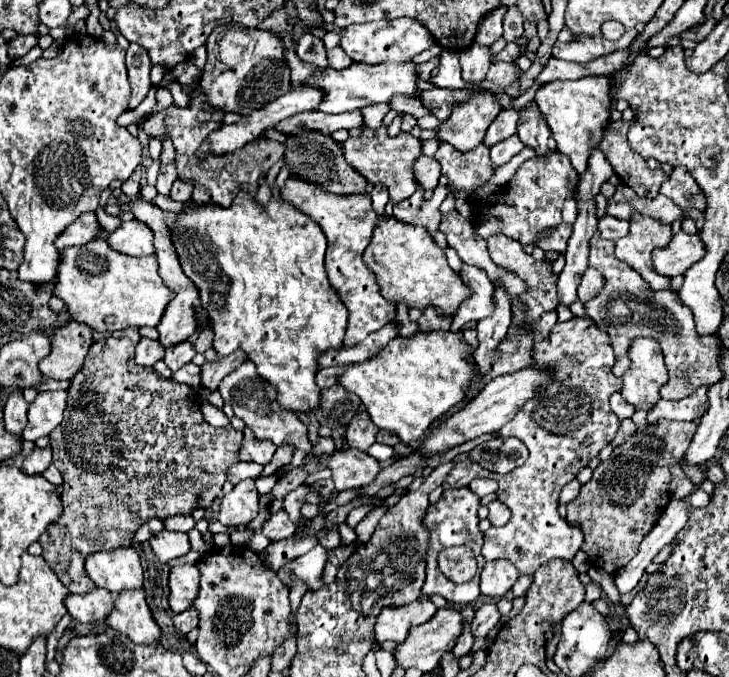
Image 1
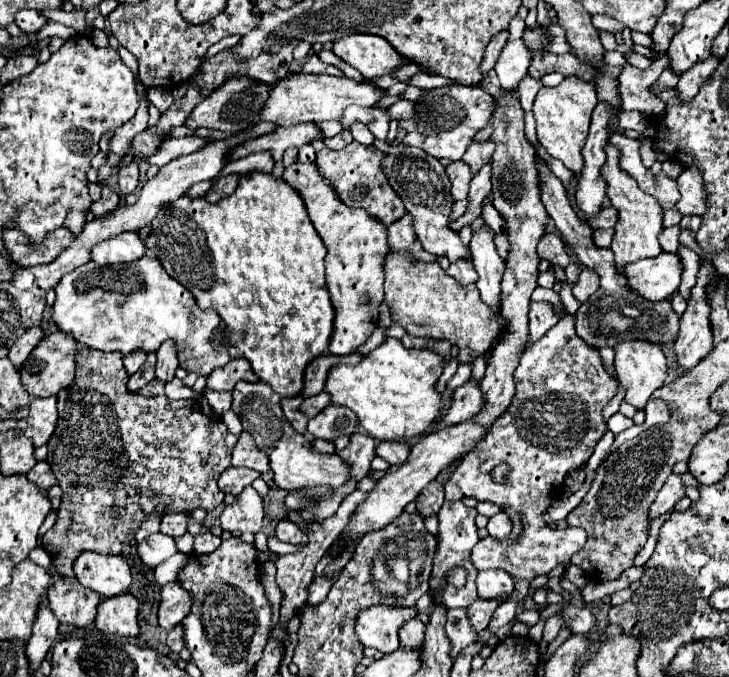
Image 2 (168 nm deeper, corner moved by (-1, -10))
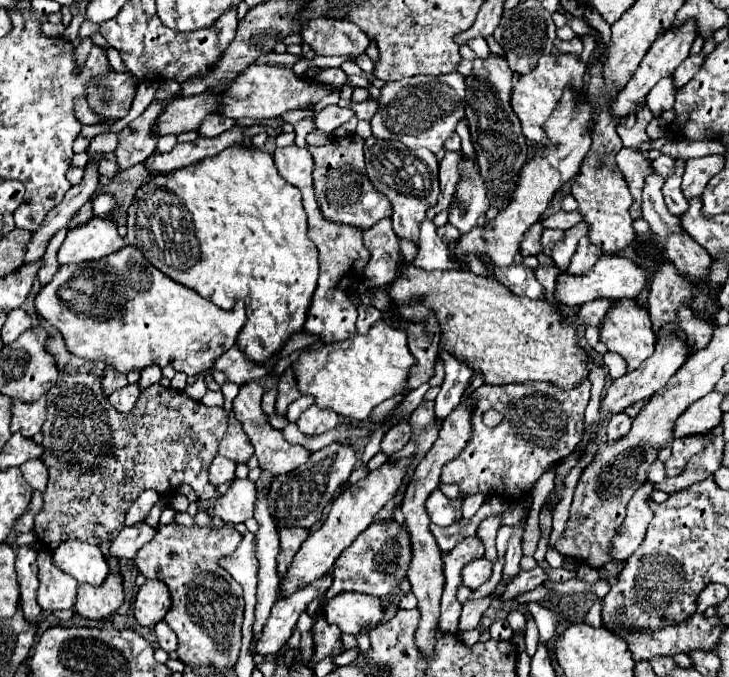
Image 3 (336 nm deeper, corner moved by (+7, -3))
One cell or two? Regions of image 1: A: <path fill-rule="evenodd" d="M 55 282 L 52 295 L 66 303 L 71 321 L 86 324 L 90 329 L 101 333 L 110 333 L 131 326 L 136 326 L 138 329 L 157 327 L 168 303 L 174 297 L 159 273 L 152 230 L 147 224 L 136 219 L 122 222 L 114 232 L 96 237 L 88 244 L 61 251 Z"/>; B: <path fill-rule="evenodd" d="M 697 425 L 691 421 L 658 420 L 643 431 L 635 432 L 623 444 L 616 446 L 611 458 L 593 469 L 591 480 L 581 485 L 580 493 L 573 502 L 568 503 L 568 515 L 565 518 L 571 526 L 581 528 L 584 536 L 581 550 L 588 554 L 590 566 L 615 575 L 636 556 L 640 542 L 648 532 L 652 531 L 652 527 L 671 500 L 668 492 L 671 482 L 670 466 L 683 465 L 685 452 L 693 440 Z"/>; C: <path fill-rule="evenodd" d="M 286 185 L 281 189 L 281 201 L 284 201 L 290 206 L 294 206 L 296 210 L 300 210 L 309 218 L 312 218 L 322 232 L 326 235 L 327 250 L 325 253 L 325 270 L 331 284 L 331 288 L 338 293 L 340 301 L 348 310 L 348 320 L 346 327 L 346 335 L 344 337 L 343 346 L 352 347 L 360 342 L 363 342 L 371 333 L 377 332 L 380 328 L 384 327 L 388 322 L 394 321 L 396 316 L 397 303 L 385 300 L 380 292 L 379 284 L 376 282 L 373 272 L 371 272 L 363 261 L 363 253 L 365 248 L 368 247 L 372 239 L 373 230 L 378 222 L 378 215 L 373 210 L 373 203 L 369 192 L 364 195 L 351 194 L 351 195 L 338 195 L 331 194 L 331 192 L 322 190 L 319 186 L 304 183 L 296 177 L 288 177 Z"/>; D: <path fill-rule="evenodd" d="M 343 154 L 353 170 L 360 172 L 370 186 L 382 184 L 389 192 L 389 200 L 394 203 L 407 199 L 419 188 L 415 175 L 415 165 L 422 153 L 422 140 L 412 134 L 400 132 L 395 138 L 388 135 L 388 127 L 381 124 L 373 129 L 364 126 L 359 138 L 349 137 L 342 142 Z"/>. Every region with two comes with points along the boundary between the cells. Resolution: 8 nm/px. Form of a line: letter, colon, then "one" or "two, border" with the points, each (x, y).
A: two, border (106, 236), (105, 238), (112, 248), (127, 255), (154, 255)
B: one
C: one
D: one

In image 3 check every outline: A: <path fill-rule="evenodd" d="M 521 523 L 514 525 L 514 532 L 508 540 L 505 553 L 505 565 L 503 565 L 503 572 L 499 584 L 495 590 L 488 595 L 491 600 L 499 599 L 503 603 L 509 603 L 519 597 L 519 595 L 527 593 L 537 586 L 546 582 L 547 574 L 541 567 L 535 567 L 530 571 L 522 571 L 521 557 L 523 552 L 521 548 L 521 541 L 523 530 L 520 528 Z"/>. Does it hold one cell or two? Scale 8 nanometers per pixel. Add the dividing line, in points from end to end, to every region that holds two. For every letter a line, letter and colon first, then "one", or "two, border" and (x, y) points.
A: two, border (521, 571), (505, 586), (500, 597)

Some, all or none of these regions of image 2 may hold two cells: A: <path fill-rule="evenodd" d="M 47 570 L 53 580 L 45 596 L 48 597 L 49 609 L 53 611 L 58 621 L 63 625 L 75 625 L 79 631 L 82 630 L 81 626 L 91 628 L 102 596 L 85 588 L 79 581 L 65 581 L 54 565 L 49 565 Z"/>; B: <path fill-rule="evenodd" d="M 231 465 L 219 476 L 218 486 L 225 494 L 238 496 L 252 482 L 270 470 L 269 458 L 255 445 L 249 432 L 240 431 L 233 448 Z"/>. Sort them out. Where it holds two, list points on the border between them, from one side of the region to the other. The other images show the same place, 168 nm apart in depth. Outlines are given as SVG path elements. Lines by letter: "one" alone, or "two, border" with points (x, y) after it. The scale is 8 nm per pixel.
A: one
B: two, border (231, 465), (243, 466), (261, 473)

